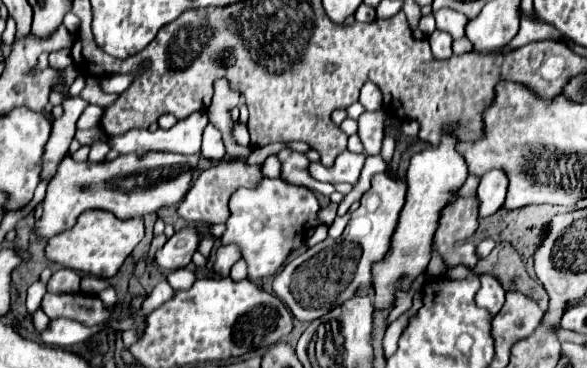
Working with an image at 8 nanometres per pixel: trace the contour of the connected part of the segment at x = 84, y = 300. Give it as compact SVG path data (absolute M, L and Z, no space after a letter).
M47 292L41 302L41 310L51 318L69 318L85 326L103 326L111 318L111 310L99 296L93 294L51 294Z

